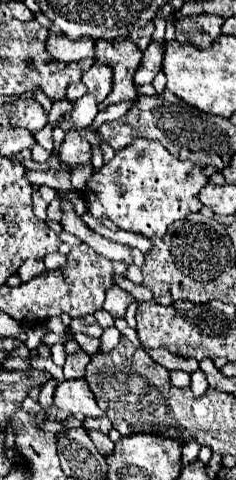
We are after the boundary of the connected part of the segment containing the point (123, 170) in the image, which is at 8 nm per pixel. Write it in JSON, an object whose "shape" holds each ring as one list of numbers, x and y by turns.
{"shape":[[134,139,128,147,116,151,112,161,92,173,82,197,94,219,108,217,124,231,142,233,146,237,162,237,174,221,202,209,198,193,206,183,208,177,196,163,174,159,158,141]]}

